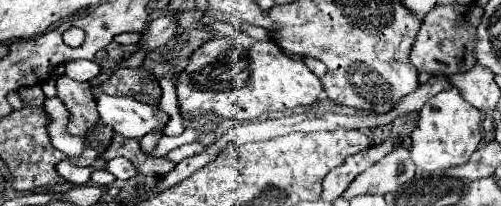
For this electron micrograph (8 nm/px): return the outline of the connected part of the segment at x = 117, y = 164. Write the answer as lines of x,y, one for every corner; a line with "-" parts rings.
113,158
113,160
107,160
105,162
105,170
115,174
115,178
119,180
129,180
133,176
139,174
139,170
127,160
127,158

